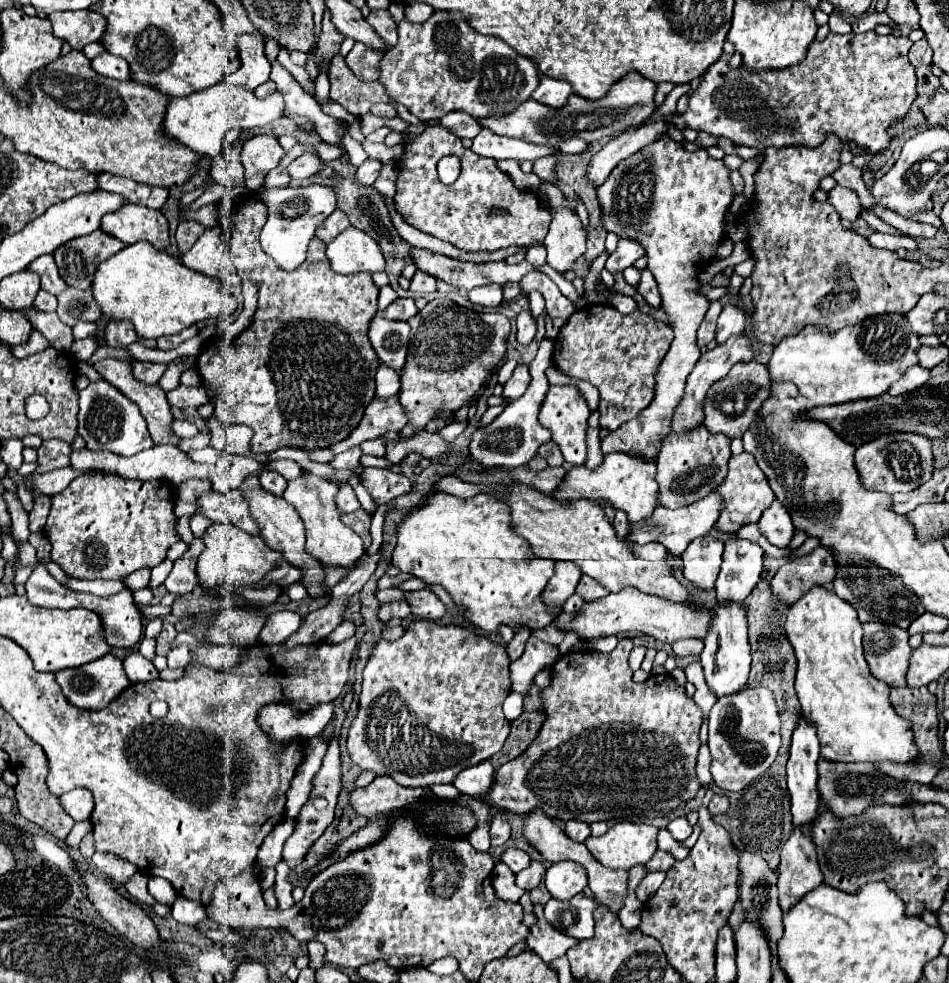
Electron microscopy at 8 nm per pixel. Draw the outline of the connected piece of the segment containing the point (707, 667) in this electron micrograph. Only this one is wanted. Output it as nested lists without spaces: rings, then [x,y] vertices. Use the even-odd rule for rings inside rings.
[[[725,602],[725,606],[713,606],[713,622],[709,624],[709,634],[705,636],[705,648],[701,652],[701,666],[705,672],[705,680],[709,688],[715,692],[715,696],[733,694],[745,688],[749,666],[751,666],[751,654],[749,654],[749,642],[747,642],[747,610],[743,604],[737,602]]]

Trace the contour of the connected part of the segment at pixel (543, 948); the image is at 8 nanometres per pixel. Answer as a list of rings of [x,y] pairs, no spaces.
[[[535,904],[533,914],[537,916],[537,922],[533,926],[529,926],[529,938],[527,944],[529,948],[541,956],[541,960],[545,964],[549,964],[555,958],[561,958],[571,946],[575,946],[579,940],[561,934],[559,930],[555,930],[543,916],[543,906]]]

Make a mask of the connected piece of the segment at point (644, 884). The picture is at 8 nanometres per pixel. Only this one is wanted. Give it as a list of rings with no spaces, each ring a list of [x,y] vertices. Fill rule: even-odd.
[[[651,872],[651,874],[647,874],[647,876],[639,882],[639,886],[635,888],[637,898],[639,898],[641,902],[647,902],[647,900],[657,892],[657,888],[661,886],[663,880],[665,880],[665,874],[663,874],[663,872]]]

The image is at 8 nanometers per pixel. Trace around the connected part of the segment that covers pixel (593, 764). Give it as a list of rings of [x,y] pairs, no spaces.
[[[623,638],[609,654],[571,652],[561,656],[551,672],[553,684],[543,690],[547,714],[543,728],[519,758],[495,770],[495,782],[487,792],[487,798],[483,798],[489,806],[489,822],[495,812],[503,810],[519,816],[541,810],[553,820],[593,824],[633,814],[675,810],[697,796],[701,782],[695,774],[695,762],[701,746],[699,728],[703,724],[703,712],[695,700],[685,694],[685,688],[675,684],[671,674],[655,674],[645,682],[635,684],[627,664],[631,648],[633,642]]]

